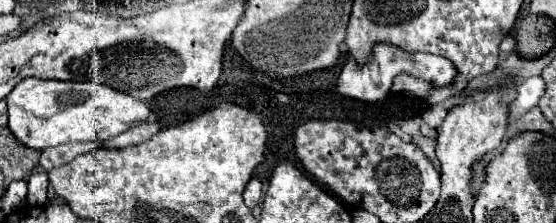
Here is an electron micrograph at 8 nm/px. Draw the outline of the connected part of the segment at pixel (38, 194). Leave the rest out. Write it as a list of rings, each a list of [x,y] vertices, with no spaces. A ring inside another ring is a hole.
[[[38,172],[28,178],[27,202],[30,206],[43,206],[46,203],[46,188],[48,188],[48,174]]]

